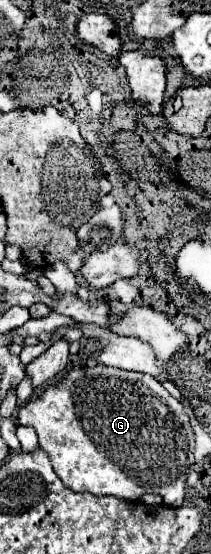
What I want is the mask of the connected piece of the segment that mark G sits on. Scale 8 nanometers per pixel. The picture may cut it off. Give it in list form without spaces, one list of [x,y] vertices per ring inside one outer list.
[[[104,365],[72,369],[64,379],[48,385],[36,399],[20,407],[18,423],[36,429],[40,447],[68,489],[112,495],[126,501],[136,501],[144,493],[156,493],[170,507],[182,505],[186,477],[194,463],[194,431],[184,405],[154,377]]]

